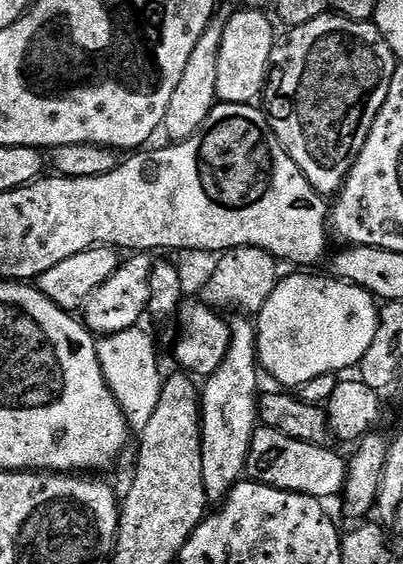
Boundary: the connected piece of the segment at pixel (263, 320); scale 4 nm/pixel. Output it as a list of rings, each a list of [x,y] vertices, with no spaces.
[[[292,272],[289,276],[281,277],[276,283],[274,292],[270,292],[270,300],[266,300],[266,304],[260,310],[258,317],[255,319],[256,324],[256,352],[258,355],[259,365],[262,367],[263,373],[273,378],[276,382],[281,382],[284,388],[299,388],[306,385],[310,380],[314,380],[323,374],[336,374],[340,370],[348,370],[359,367],[362,356],[366,356],[366,348],[370,348],[370,344],[374,340],[374,332],[378,328],[378,320],[380,312],[378,302],[369,290],[364,290],[361,286],[355,286],[353,282],[345,282],[335,276],[327,276],[328,278],[319,278],[318,275],[312,274],[316,272]]]

